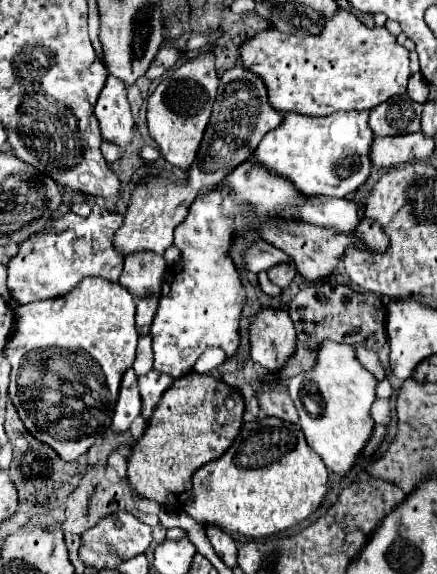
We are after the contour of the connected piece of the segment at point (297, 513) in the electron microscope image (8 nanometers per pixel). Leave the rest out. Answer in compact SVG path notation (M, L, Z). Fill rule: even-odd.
M264 417L254 423L244 423L232 447L222 457L200 467L192 477L192 483L192 497L184 505L184 511L190 517L204 525L216 525L228 533L260 539L286 531L320 509L328 493L328 469L318 453L306 445L306 437L300 427L276 417Z

